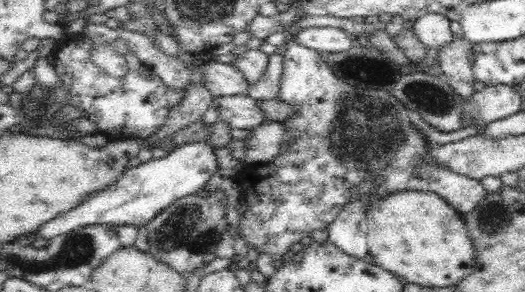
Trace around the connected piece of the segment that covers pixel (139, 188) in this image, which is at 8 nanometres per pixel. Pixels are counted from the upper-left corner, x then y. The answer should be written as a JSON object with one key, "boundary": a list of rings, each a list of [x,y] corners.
{"boundary":[[[198,141],[178,145],[167,156],[159,159],[150,159],[135,167],[128,168],[115,184],[93,192],[78,208],[65,212],[47,224],[39,226],[29,235],[39,235],[51,240],[56,236],[73,232],[75,228],[93,226],[93,224],[112,224],[115,227],[129,225],[145,227],[159,212],[166,210],[177,200],[199,194],[211,176],[217,174],[217,159],[214,149],[207,141]]]}

